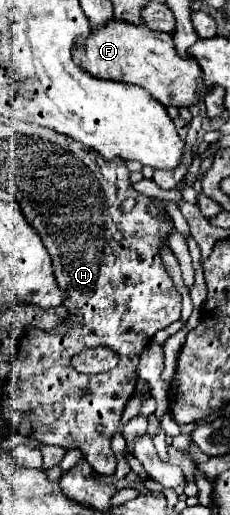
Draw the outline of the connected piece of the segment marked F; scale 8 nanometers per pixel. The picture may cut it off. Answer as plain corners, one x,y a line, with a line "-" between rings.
110,20
100,30
90,32
90,36
80,46
82,50
74,50
74,62
78,62
82,70
94,78
142,86
162,106
196,106
206,98
212,86
204,84
202,68
198,68
194,58
178,56
172,36
166,34
164,38
156,38
156,34
158,32
152,32
146,24
132,26
120,20

